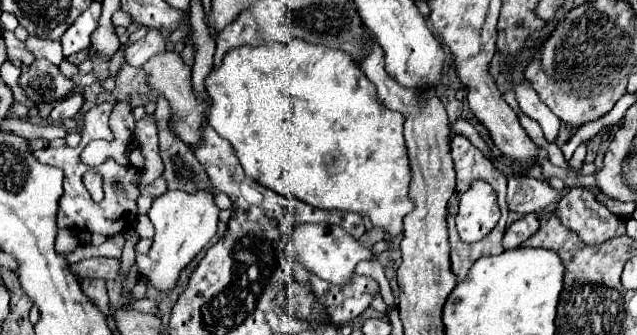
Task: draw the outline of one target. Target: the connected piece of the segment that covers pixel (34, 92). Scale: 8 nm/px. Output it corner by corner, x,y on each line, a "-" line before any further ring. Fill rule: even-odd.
35,59
29,65
29,71
21,73
17,85
33,103
61,101
75,89
75,83
45,59

